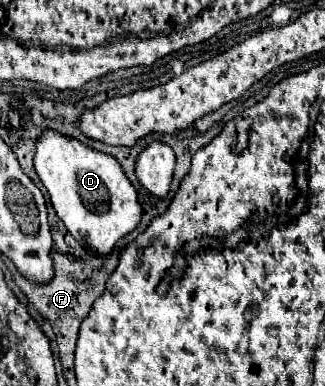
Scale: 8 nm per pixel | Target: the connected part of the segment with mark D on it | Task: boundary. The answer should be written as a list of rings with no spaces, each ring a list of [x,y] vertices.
[[[45,130],[35,142],[33,162],[57,216],[71,236],[91,252],[109,254],[117,240],[139,224],[143,210],[137,192],[113,156],[97,152],[57,130]]]

